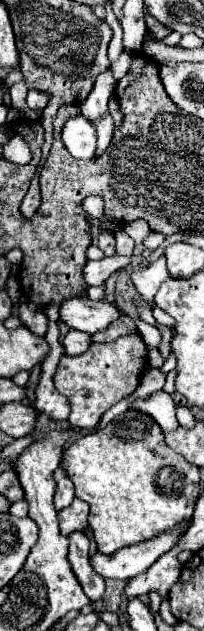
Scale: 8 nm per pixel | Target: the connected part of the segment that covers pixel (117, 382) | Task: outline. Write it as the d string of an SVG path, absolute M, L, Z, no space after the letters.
M127 335L113 343L91 343L89 349L81 355L69 357L63 355L53 377L55 387L71 403L71 425L93 429L99 425L99 419L111 405L135 391L139 375L147 367L147 349L139 335Z

